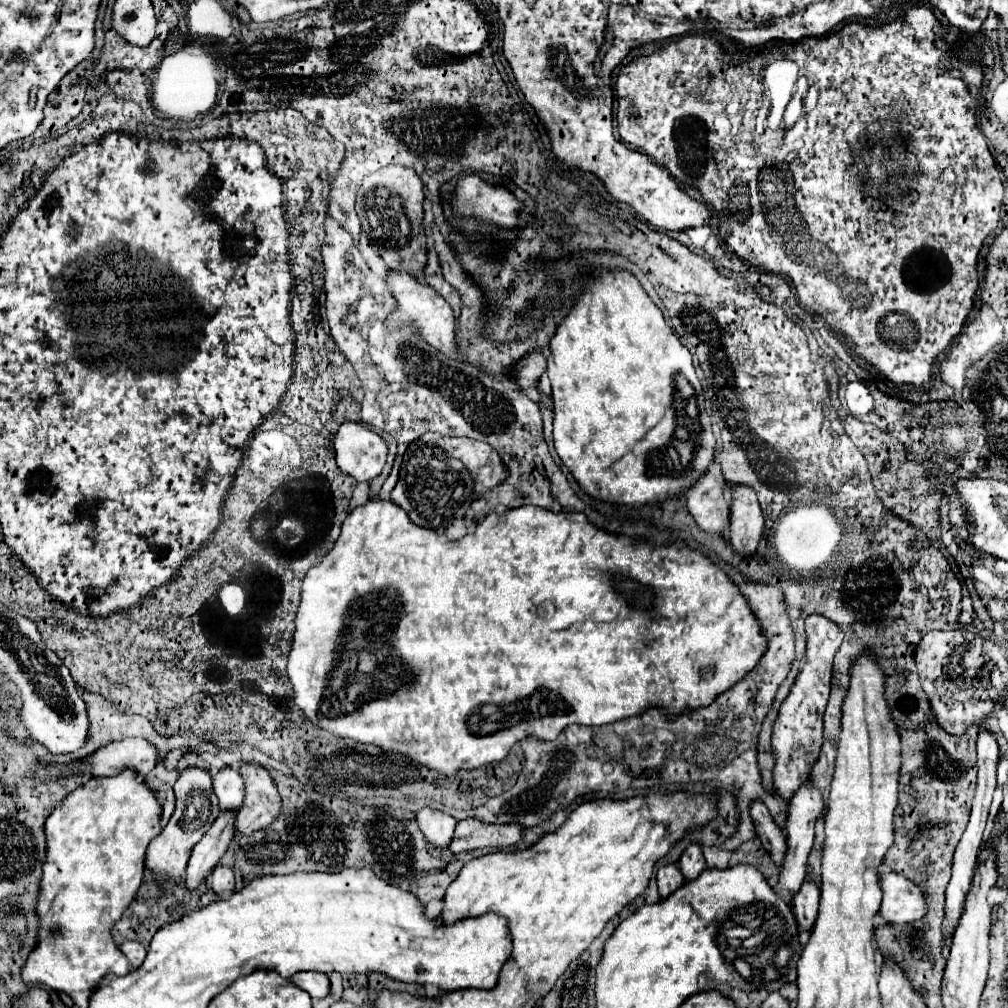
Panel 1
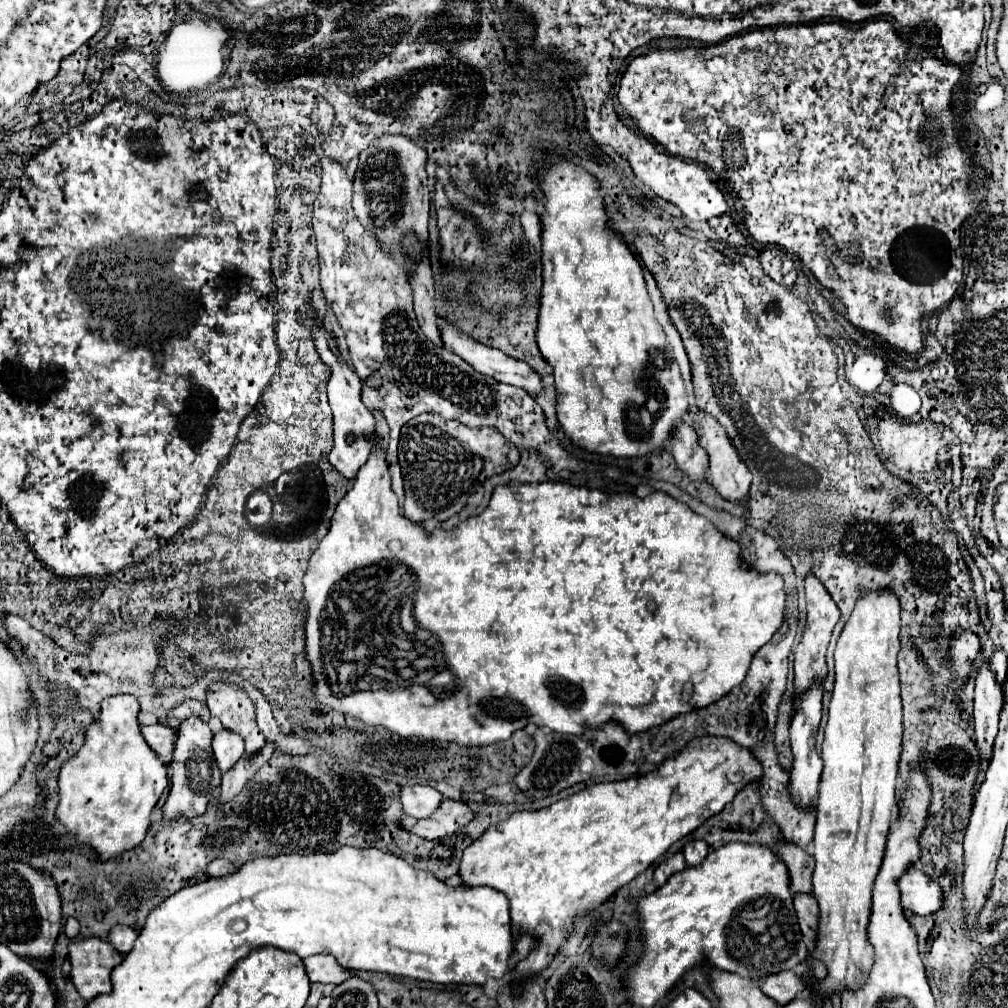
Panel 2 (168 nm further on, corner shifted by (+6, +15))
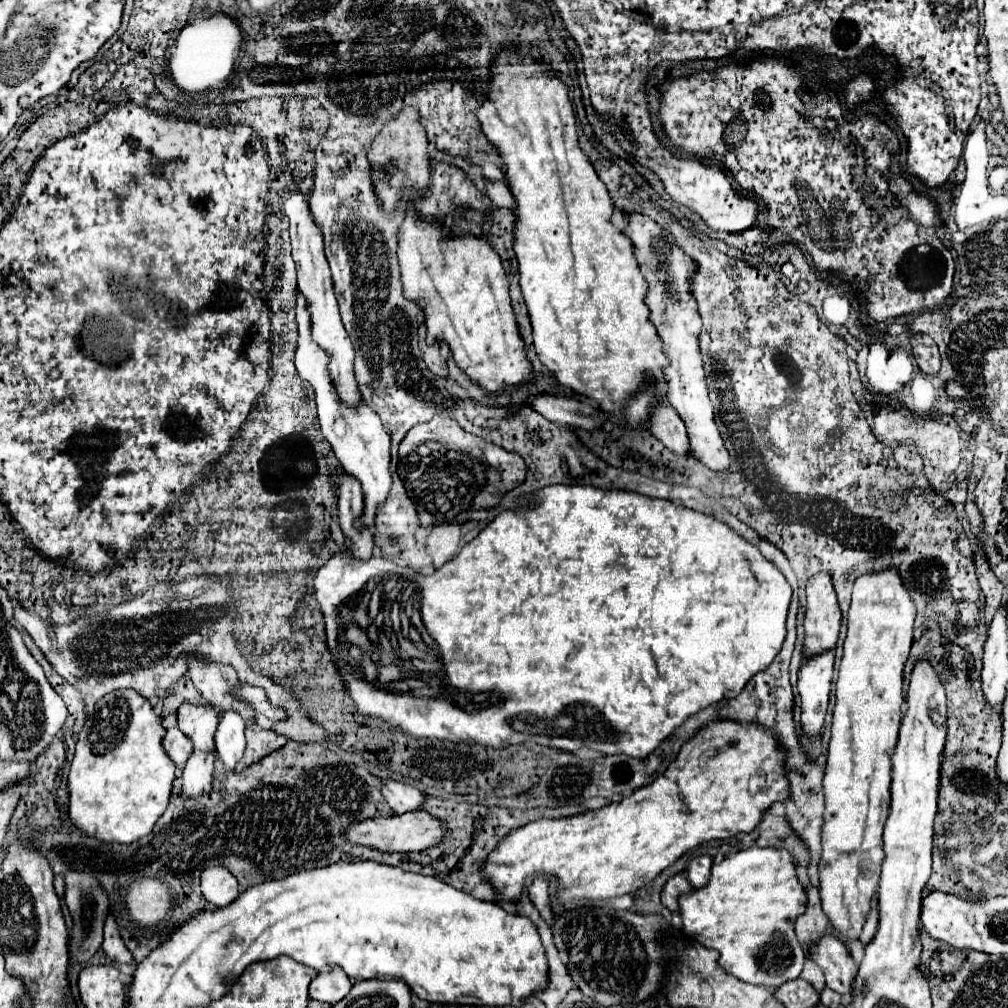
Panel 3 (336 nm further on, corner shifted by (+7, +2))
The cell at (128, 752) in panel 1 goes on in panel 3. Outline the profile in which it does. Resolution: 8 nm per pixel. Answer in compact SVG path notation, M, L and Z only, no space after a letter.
M177 727L167 729L163 747L165 747L167 755L177 763L179 769L183 769L189 753L193 753L193 741L189 741L189 737L185 737L185 733L181 733Z

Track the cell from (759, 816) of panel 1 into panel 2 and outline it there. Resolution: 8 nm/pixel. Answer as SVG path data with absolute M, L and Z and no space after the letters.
M778 840L776 856L786 864L790 876L790 890L796 892L812 892L812 872L814 872L814 858L790 844L788 840Z

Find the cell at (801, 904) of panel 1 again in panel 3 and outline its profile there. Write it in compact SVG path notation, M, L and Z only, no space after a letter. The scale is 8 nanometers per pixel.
M829 933L823 935L819 943L809 949L809 957L821 967L827 987L841 995L853 995L853 981L859 967L839 939Z

